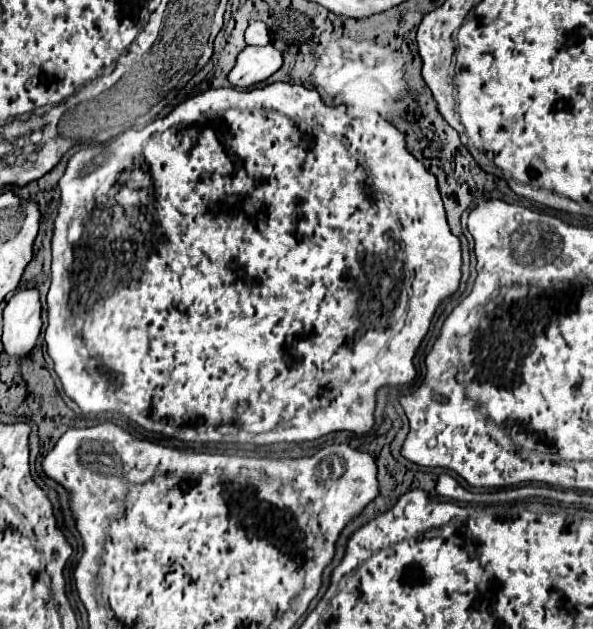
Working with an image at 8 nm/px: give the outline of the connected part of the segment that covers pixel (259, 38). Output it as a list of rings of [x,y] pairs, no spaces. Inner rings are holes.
[[[250,21],[248,29],[246,29],[246,45],[254,45],[254,47],[264,47],[270,43],[270,35],[268,35],[268,27],[262,21]]]

